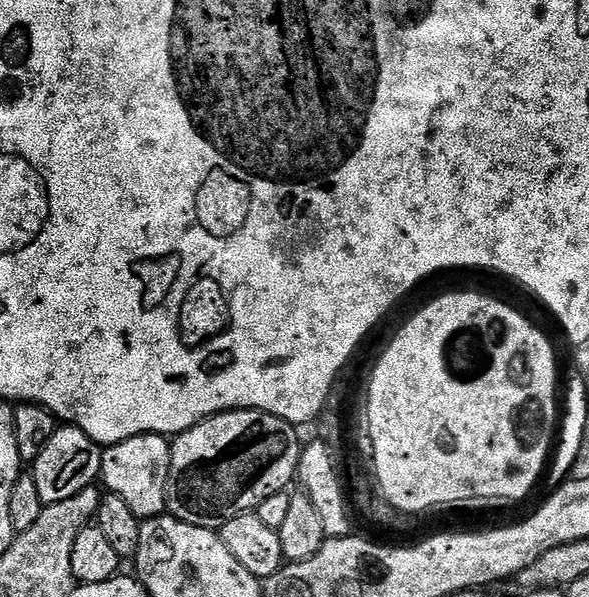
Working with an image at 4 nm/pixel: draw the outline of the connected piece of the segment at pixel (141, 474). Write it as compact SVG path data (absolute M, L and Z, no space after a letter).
M144 433L108 446L101 454L100 480L108 492L119 495L131 511L142 519L162 516L166 512L167 479L171 467L171 445L160 433Z

